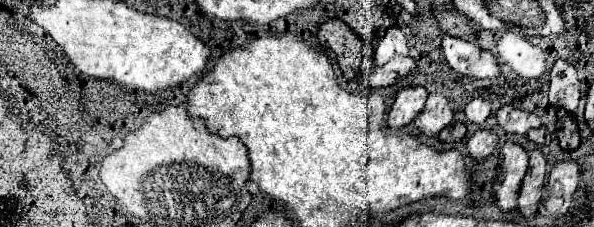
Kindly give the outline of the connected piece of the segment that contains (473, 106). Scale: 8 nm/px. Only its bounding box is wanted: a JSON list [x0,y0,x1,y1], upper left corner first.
[465,96,491,126]

